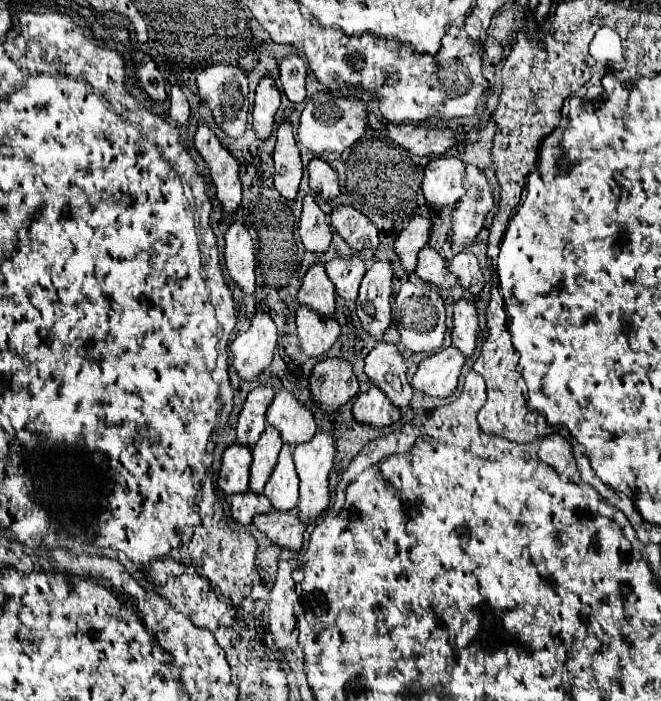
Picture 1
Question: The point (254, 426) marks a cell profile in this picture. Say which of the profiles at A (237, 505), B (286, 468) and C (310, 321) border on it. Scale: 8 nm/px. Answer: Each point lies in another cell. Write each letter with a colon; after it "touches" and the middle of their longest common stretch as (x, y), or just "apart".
A: apart
B: apart
C: apart

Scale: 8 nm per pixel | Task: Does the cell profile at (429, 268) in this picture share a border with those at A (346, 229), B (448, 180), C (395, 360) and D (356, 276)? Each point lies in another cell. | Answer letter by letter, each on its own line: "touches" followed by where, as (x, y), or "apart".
A: apart
B: apart
C: apart
D: apart

